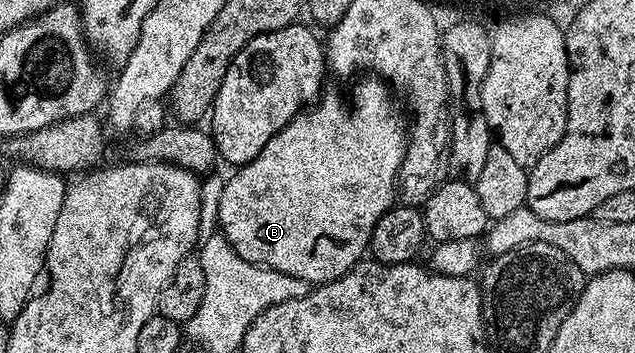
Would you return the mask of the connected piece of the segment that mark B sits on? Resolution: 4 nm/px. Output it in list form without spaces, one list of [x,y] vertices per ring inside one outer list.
[[[371,80],[375,81],[360,83],[359,90],[351,97],[351,101],[355,105],[349,106],[348,109],[346,103],[337,94],[330,93],[330,91],[324,92],[318,104],[300,111],[280,133],[273,135],[273,139],[269,139],[269,143],[265,143],[265,147],[261,147],[261,151],[251,162],[238,166],[232,172],[235,174],[228,179],[227,186],[219,193],[219,225],[217,225],[217,229],[233,247],[233,251],[237,251],[237,255],[241,255],[241,259],[254,265],[264,265],[273,271],[281,271],[285,275],[293,275],[293,279],[301,279],[312,286],[337,279],[364,260],[373,235],[373,227],[377,227],[377,219],[381,219],[381,215],[396,204],[397,178],[400,176],[403,160],[407,154],[407,138],[409,136],[408,126],[406,124],[403,126],[402,119],[395,114],[395,109],[391,106],[392,90],[382,80]]]

